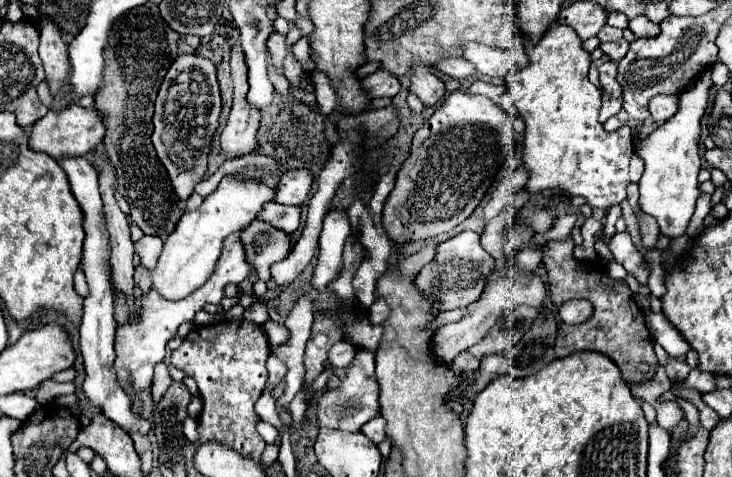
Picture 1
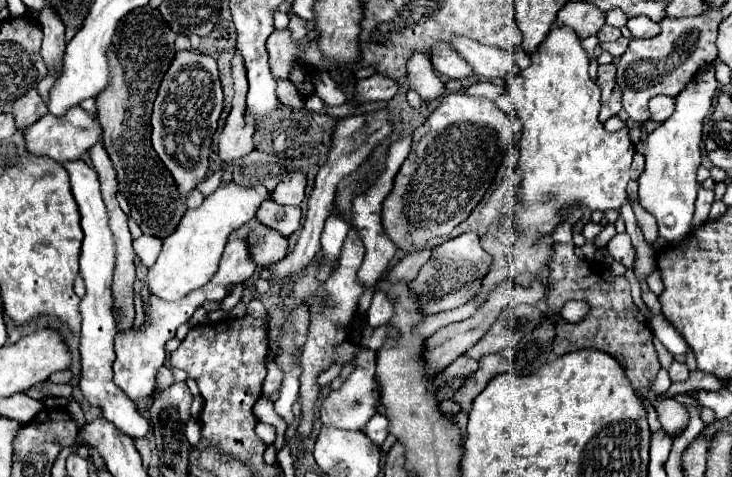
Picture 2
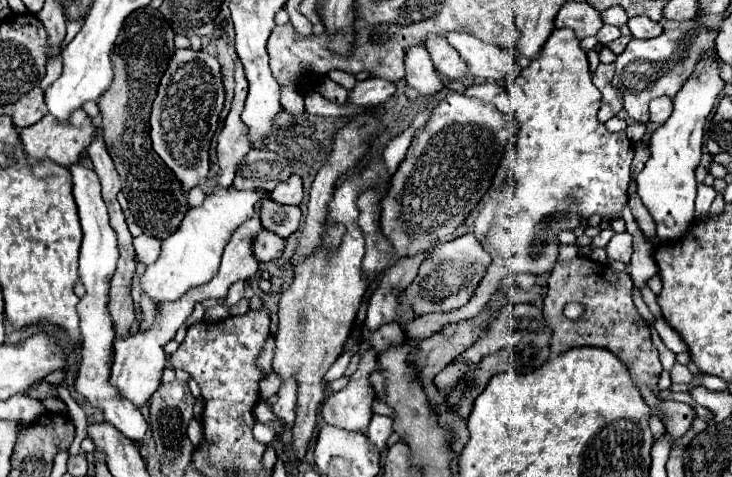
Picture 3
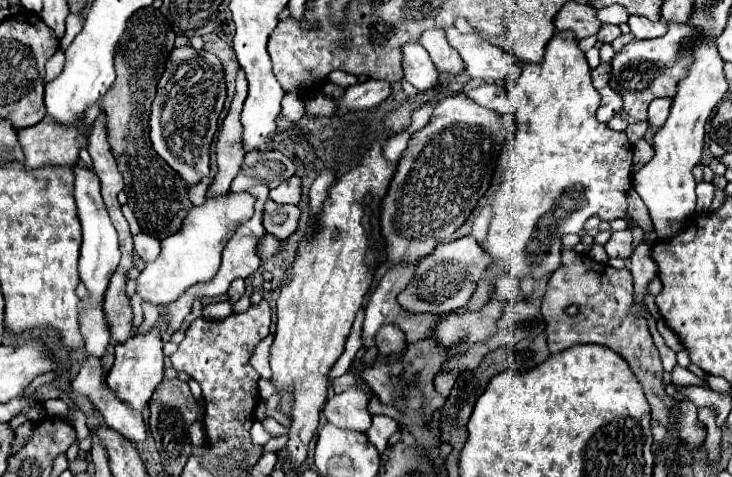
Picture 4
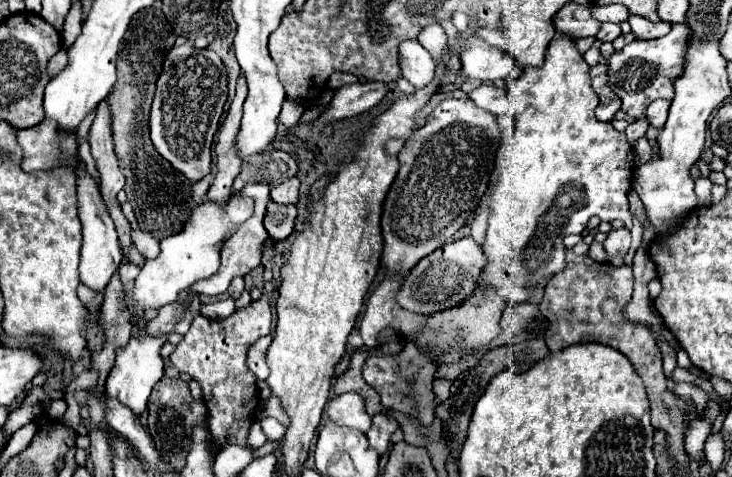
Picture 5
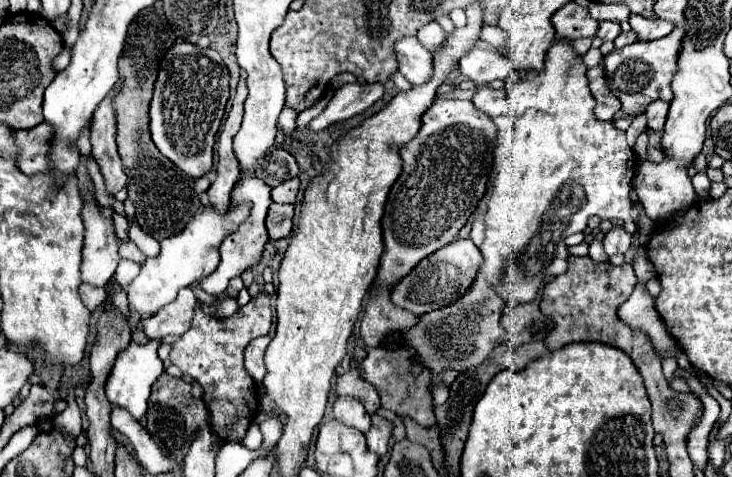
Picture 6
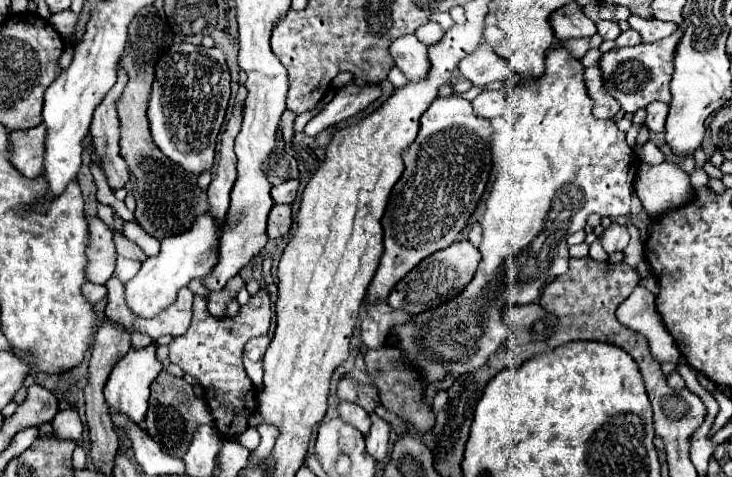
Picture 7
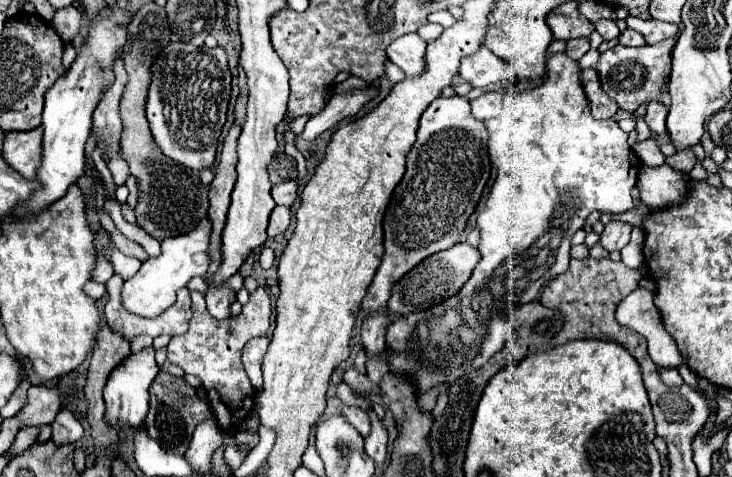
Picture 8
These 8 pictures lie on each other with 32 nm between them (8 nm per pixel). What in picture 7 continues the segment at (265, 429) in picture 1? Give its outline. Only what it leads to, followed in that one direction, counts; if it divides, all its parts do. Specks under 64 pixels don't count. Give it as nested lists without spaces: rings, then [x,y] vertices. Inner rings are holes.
[[[248,428],[248,430],[238,438],[238,442],[240,442],[244,448],[248,448],[248,450],[256,450],[258,444],[260,444],[260,434],[258,434],[256,428]]]

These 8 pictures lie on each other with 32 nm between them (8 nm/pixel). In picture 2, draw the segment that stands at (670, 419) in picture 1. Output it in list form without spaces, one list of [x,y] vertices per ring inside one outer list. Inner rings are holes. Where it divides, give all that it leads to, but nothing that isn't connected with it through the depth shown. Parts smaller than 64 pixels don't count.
[[[674,398],[656,400],[654,408],[658,412],[658,420],[662,428],[672,437],[679,436],[688,426],[688,412],[682,404],[678,404]]]

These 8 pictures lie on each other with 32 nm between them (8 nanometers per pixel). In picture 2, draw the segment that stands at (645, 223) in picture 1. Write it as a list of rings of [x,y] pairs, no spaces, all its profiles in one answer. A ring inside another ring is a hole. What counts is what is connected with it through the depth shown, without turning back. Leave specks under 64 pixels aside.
[[[634,202],[632,208],[634,208],[636,220],[638,220],[640,228],[642,228],[642,234],[644,234],[646,244],[652,246],[652,244],[656,242],[656,238],[658,238],[658,224],[656,224],[656,220],[654,220],[650,214],[646,214],[644,210],[640,210],[640,204],[638,204],[638,202]]]

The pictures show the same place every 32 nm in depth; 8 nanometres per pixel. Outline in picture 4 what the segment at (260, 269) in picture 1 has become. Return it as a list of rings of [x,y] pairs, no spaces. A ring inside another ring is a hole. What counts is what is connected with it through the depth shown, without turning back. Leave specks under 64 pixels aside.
[[[264,234],[264,236],[260,238],[260,244],[258,244],[256,250],[258,250],[258,254],[260,254],[262,260],[268,260],[270,256],[278,254],[280,244],[282,244],[282,240],[278,240],[276,236],[272,236],[272,234]]]

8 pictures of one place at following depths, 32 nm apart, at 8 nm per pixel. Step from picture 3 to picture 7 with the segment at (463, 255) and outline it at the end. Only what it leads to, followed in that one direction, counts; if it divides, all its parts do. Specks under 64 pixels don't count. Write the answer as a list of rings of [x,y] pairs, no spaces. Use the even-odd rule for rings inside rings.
[[[470,240],[454,242],[448,248],[442,248],[442,250],[434,252],[432,256],[424,258],[412,272],[408,272],[392,288],[388,302],[392,304],[392,308],[400,308],[400,310],[406,310],[410,314],[420,314],[420,312],[426,312],[430,308],[438,308],[438,306],[446,304],[448,300],[456,298],[468,286],[468,282],[476,274],[480,260],[482,260],[482,256],[480,256],[478,248],[472,246]]]

